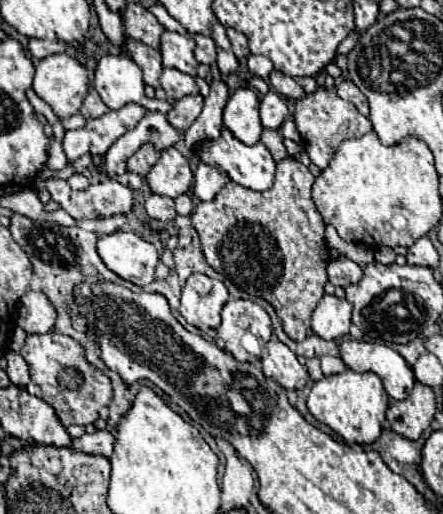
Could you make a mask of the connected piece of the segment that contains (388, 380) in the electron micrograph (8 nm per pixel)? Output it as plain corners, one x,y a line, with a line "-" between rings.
343,339
339,341
339,355
349,369
359,373
371,371
379,375
391,399
401,401
409,397
415,383
415,375
397,351
373,341

